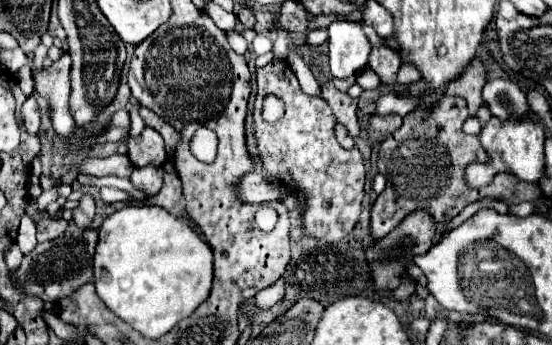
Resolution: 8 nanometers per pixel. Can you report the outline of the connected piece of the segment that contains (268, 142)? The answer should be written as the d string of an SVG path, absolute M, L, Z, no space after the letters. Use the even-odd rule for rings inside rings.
M272 59L266 67L260 67L256 73L258 73L258 95L256 95L256 105L254 105L254 129L256 129L260 159L264 167L270 171L270 175L274 177L274 183L292 185L298 191L308 195L308 199L298 199L300 203L306 205L304 215L302 215L304 233L322 241L330 241L330 243L340 241L354 229L358 215L360 215L366 175L362 154L357 148L346 150L340 147L340 143L334 137L336 117L332 115L332 109L328 107L324 99L310 97L300 89L296 75L286 61ZM268 93L280 97L286 103L286 115L274 125L266 125L266 121L262 119L262 99Z

